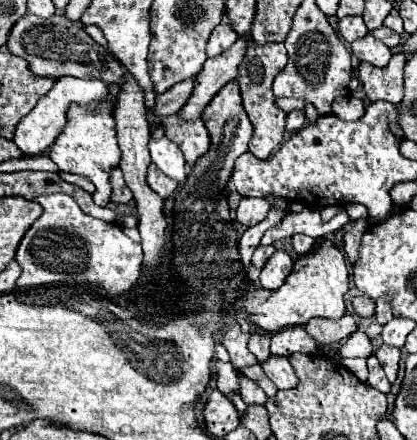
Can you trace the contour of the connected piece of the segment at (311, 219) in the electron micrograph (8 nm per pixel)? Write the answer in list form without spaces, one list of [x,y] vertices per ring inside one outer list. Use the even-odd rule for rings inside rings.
[[[303,209],[301,213],[289,213],[279,227],[267,229],[261,238],[261,245],[271,245],[283,237],[293,237],[295,233],[305,233],[305,235],[317,239],[317,237],[323,237],[323,235],[329,235],[329,233],[341,229],[347,221],[349,221],[349,217],[345,213],[335,215],[331,221],[323,221],[319,211]]]

